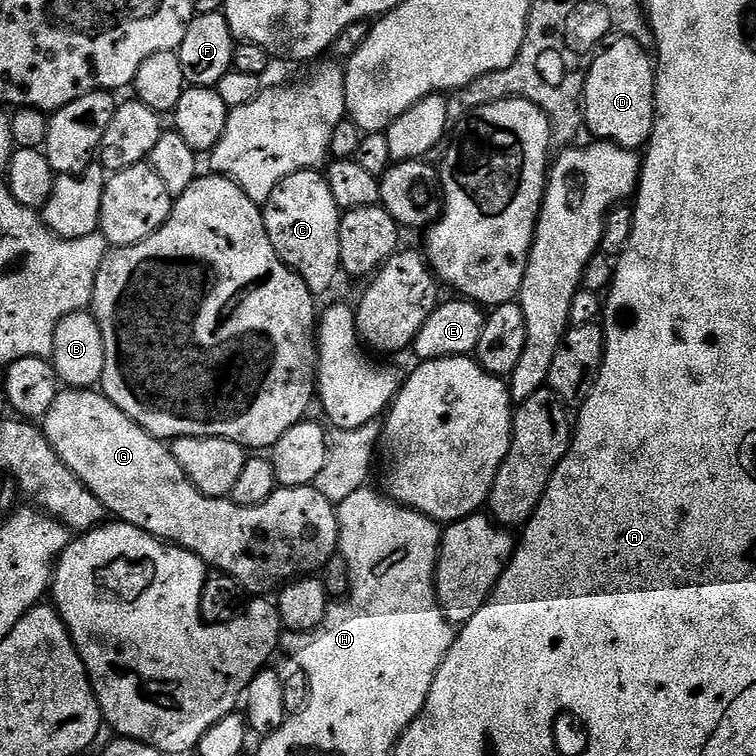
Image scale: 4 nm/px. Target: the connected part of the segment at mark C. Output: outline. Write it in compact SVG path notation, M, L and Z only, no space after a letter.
M316 170L290 174L278 182L262 211L266 234L270 234L280 261L294 269L313 294L330 291L332 283L342 276L338 246L342 210L338 202L334 202L334 194L330 194L327 179Z

